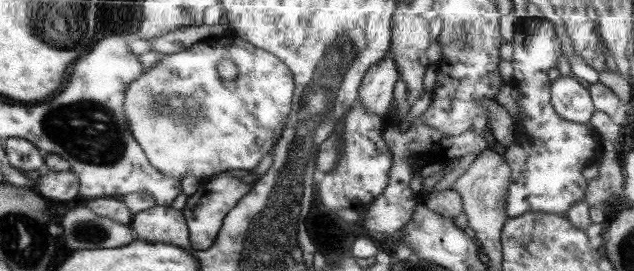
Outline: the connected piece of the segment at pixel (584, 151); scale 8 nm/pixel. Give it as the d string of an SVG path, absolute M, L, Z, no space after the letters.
M527 17L518 20L511 47L514 75L510 84L520 92L520 100L517 102L520 118L514 119L517 133L513 145L500 149L511 170L506 205L507 216L508 218L517 217L525 212L547 212L565 216L572 203L584 199L588 181L582 177L582 170L600 157L601 139L589 123L572 123L562 118L552 107L550 96L552 82L549 80L548 73L553 68L557 68L560 57L564 56L554 23L545 18Z

